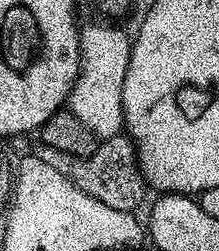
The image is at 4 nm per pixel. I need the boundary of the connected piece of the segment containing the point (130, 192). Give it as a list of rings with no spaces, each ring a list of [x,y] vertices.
[[[124,133],[116,134],[113,138],[106,138],[103,142],[102,156],[91,158],[71,158],[68,156],[53,156],[48,159],[55,172],[63,172],[87,196],[107,204],[107,208],[136,211],[137,205],[145,198],[147,183],[141,173],[141,163],[137,161],[137,149],[131,145],[130,139]]]

